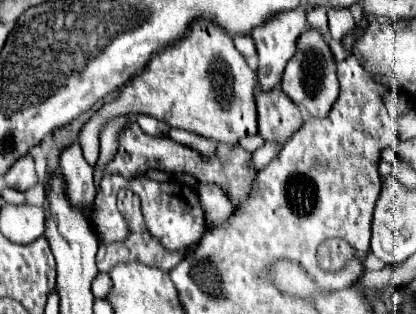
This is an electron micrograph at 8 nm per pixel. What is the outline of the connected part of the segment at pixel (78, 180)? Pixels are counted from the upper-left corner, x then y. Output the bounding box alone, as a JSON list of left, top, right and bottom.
[60,140,94,206]

